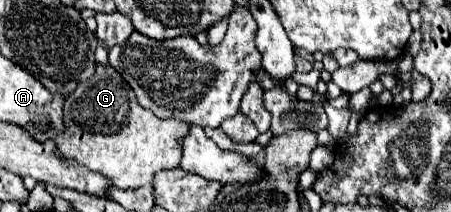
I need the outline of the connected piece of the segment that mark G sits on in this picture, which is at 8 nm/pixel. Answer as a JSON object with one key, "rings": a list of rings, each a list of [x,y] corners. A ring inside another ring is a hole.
{"rings":[[[101,63],[95,65],[89,81],[83,81],[67,95],[63,113],[65,133],[55,139],[59,151],[87,169],[109,177],[121,189],[149,185],[157,171],[179,167],[181,139],[191,127],[185,121],[159,119],[153,111],[143,109],[129,83],[111,65]]]}

